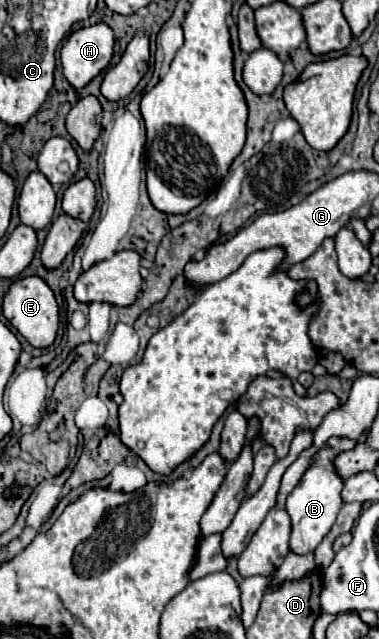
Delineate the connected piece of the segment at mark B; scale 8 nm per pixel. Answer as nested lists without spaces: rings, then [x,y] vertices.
[[[333,436],[327,440],[325,448],[321,448],[313,460],[311,460],[311,466],[305,470],[301,482],[293,488],[293,492],[287,496],[287,512],[291,516],[291,522],[293,522],[293,532],[291,532],[291,552],[295,554],[307,554],[307,552],[313,552],[317,548],[317,544],[329,534],[335,518],[337,518],[337,512],[341,510],[343,506],[343,500],[341,500],[341,490],[343,490],[343,478],[339,476],[339,472],[335,470],[335,458],[341,454],[341,452],[349,452],[357,446],[357,440],[351,440],[351,438],[341,438],[341,436]]]

